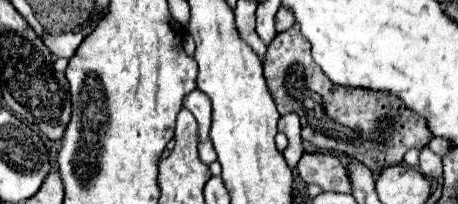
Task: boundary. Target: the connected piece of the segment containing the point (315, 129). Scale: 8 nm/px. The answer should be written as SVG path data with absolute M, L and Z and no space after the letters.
M297 24L275 36L275 40L267 48L263 66L267 86L279 114L283 116L297 112L301 116L303 140L309 140L323 150L347 152L349 156L371 168L375 176L379 176L387 166L401 164L407 150L421 150L433 138L427 120L405 108L399 96L381 90L333 84L321 72L321 68L317 68L315 60L311 58L309 40L301 36Z

